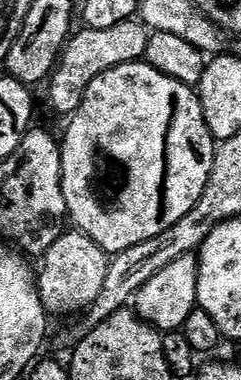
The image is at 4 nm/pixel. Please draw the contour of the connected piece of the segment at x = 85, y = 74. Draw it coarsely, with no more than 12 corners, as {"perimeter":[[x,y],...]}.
{"perimeter":[[136,19],[84,27],[65,44],[49,103],[76,112],[98,75],[141,60],[150,30]]}

